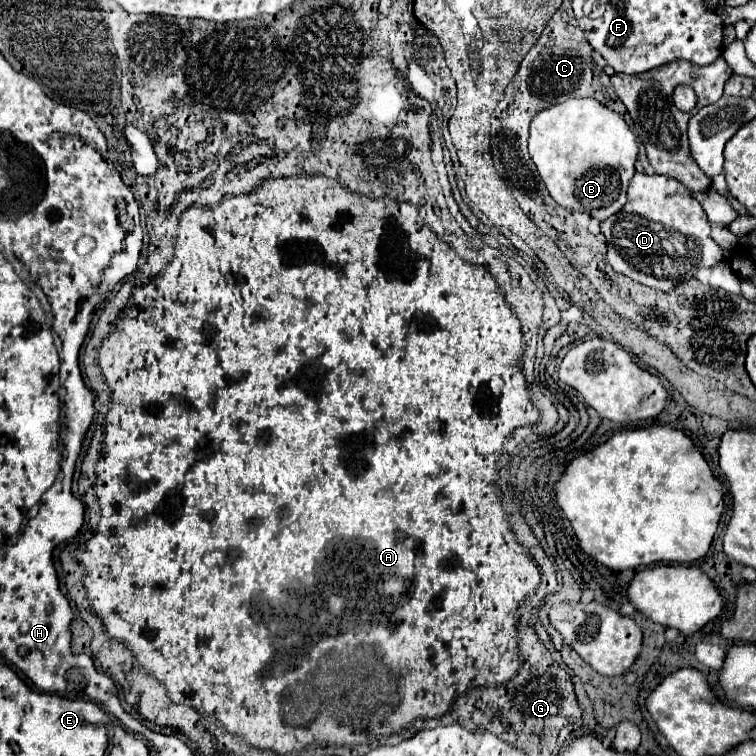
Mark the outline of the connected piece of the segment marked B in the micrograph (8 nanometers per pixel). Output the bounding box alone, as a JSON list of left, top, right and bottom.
[528,98,638,222]

